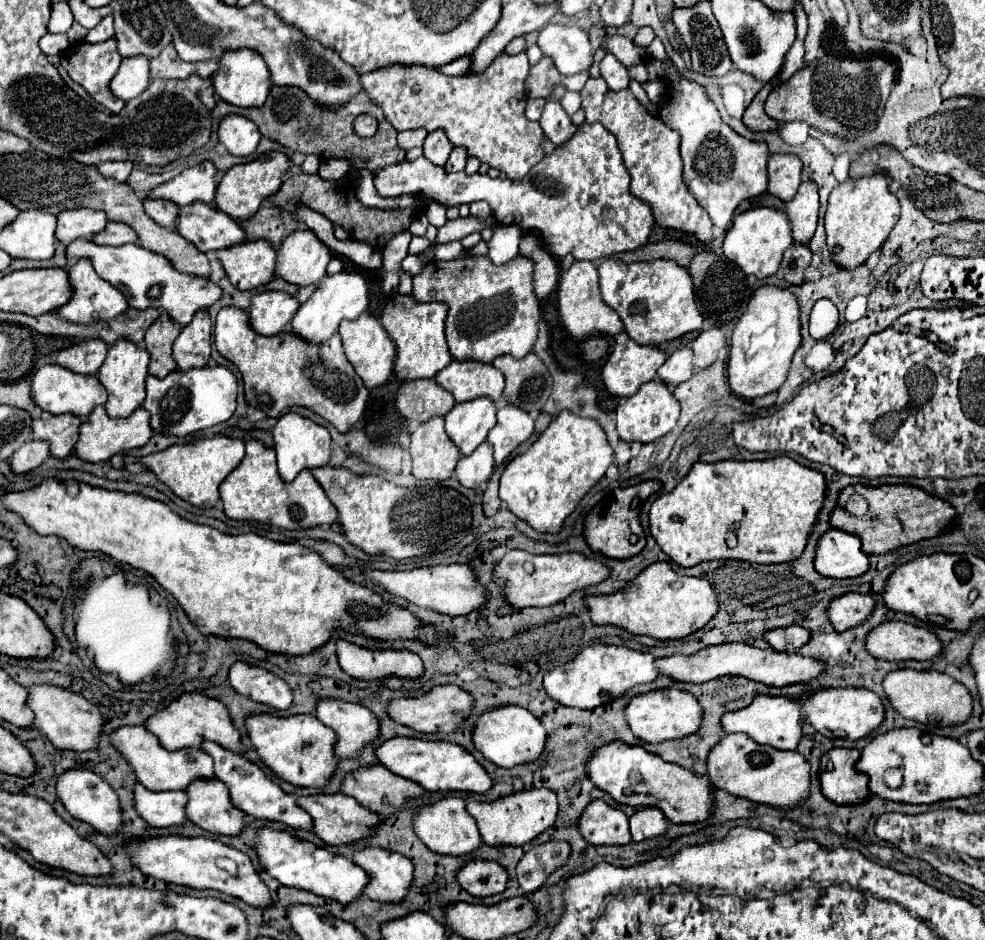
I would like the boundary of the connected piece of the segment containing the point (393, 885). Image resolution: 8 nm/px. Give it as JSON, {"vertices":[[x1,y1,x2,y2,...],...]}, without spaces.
{"vertices":[[362,847,352,853,352,861,362,867,370,881,364,897,376,901,400,901,412,881,412,861,382,847]]}

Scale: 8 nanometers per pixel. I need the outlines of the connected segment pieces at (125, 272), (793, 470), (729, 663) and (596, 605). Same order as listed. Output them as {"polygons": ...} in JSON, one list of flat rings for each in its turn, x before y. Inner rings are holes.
{"polygons":[[[76,239,66,247,66,255,68,255,68,259,80,259,80,257,92,259,94,269,102,279,106,279,108,283,112,283,114,287,124,291,124,295,128,293,130,307,164,309,164,311,168,311,170,319,174,319,182,327,186,323,190,323,190,319,194,317,196,311,208,309,222,295,220,285,212,283,210,279,180,273,166,257,152,253,140,245,134,245,134,243,122,245,122,247,100,247,88,239]],[[774,457,774,459,768,459,768,461,734,461,734,459,728,459,728,461,714,461,714,463,694,463,692,469,688,471,688,475,670,491,670,493,662,493,654,503,652,503,652,509,648,513,648,523,650,523,650,533,652,537,658,541,660,549,670,557,672,563,680,565,680,567,694,567,698,563,704,563,704,561,716,561,716,559,740,559,740,561,752,561,752,563,786,563,786,561,792,561,796,559,802,551,804,551,804,545,806,545,806,539,810,535,810,529,816,521,816,515,824,503,824,477,820,471,814,471,814,469,808,469,800,463,796,463,794,459,790,457],[732,525,738,525,738,545,736,547,728,547,726,545,726,535,728,531,732,529]],[[720,643,720,645,710,645,700,649,694,655,670,655,670,657,658,657,656,667,662,675,672,677,674,681,680,683,706,683,710,679,722,677,722,675,740,675,752,681,760,681,770,687,780,687,780,685,792,685,798,681,808,681,810,677,816,677,822,673,822,663,800,657,796,653,776,653,772,649,754,649,746,643]],[[664,561,648,565,638,577,628,581,624,589,610,595,586,595,584,603,596,625,616,625,630,633,662,641,682,639,702,629,718,611,718,601,706,579,676,575]]]}

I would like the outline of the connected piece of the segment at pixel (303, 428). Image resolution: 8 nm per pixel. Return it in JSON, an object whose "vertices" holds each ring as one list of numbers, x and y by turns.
{"vertices":[[296,413,282,415,274,425,272,435,274,435,274,449,278,455,278,473,284,481,292,481,302,469,324,467,332,457,332,439,328,429,302,415]]}

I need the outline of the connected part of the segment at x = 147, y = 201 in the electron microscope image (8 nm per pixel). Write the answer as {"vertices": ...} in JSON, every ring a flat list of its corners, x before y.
{"vertices":[[142,197,142,205,144,211,162,227,166,229,174,229,174,221,176,221,176,211,178,205,168,201,168,199,150,199,150,197]]}

